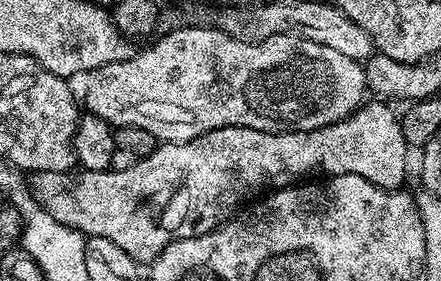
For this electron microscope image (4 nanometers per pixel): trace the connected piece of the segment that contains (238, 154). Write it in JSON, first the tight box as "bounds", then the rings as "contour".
{"bounds":[31,101,410,265],"contour":[[[371,101],[365,102],[353,115],[347,115],[346,118],[338,121],[334,125],[326,125],[322,129],[314,129],[313,131],[279,131],[278,133],[270,133],[269,131],[246,129],[245,127],[223,127],[222,129],[214,129],[202,133],[197,139],[191,139],[185,143],[161,142],[147,157],[135,160],[130,166],[121,171],[115,169],[106,171],[81,170],[79,172],[80,179],[75,179],[75,174],[67,171],[37,171],[31,176],[31,198],[39,203],[46,213],[50,213],[50,217],[54,217],[54,221],[58,221],[62,225],[66,225],[75,231],[80,231],[86,237],[90,235],[94,237],[110,237],[110,241],[114,241],[114,245],[119,245],[121,249],[126,249],[126,253],[130,253],[130,257],[134,257],[136,263],[150,265],[175,239],[188,239],[210,233],[214,228],[220,226],[222,220],[227,221],[233,215],[237,214],[253,197],[259,196],[261,193],[271,193],[281,187],[291,187],[299,184],[301,181],[315,176],[312,175],[315,171],[325,171],[323,174],[328,177],[333,175],[357,175],[358,177],[366,177],[366,181],[370,181],[374,185],[378,185],[387,191],[395,191],[403,188],[405,186],[404,178],[408,175],[408,154],[410,154],[410,148],[406,137],[402,133],[402,125],[400,124],[401,116],[399,114],[395,115],[388,108],[391,106],[387,102],[372,102],[376,103],[371,103]]]}

